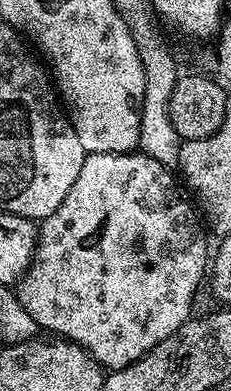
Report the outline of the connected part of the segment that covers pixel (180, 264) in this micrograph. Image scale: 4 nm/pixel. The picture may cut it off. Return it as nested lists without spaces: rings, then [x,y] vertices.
[[[141,150],[120,154],[91,152],[86,155],[84,166],[80,166],[80,174],[76,177],[76,186],[72,186],[72,190],[68,190],[64,202],[60,202],[58,209],[47,220],[41,221],[34,258],[30,262],[29,270],[22,275],[22,279],[16,285],[18,301],[22,303],[24,310],[28,310],[28,314],[32,314],[39,329],[46,331],[47,328],[50,331],[47,333],[53,334],[55,337],[73,340],[81,348],[86,349],[102,365],[103,369],[113,370],[128,366],[140,358],[144,358],[144,354],[148,354],[148,350],[152,350],[157,344],[164,342],[164,338],[176,334],[176,330],[180,330],[180,326],[191,319],[190,307],[194,304],[194,295],[197,294],[201,284],[203,287],[204,275],[208,270],[207,233],[204,231],[203,221],[200,219],[195,205],[189,199],[186,201],[182,197],[183,189],[176,176],[176,181],[174,181],[173,175],[175,176],[175,173],[167,165],[156,162],[156,158],[147,156]]]

